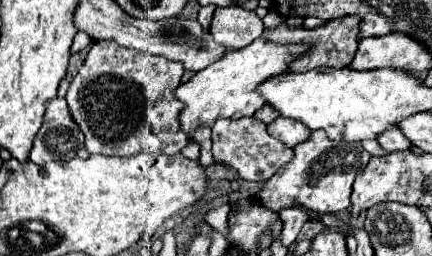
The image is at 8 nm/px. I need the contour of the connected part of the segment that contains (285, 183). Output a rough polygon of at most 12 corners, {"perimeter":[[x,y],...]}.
{"perimeter":[[322,130],[254,200],[276,214],[350,208],[372,156]]}

